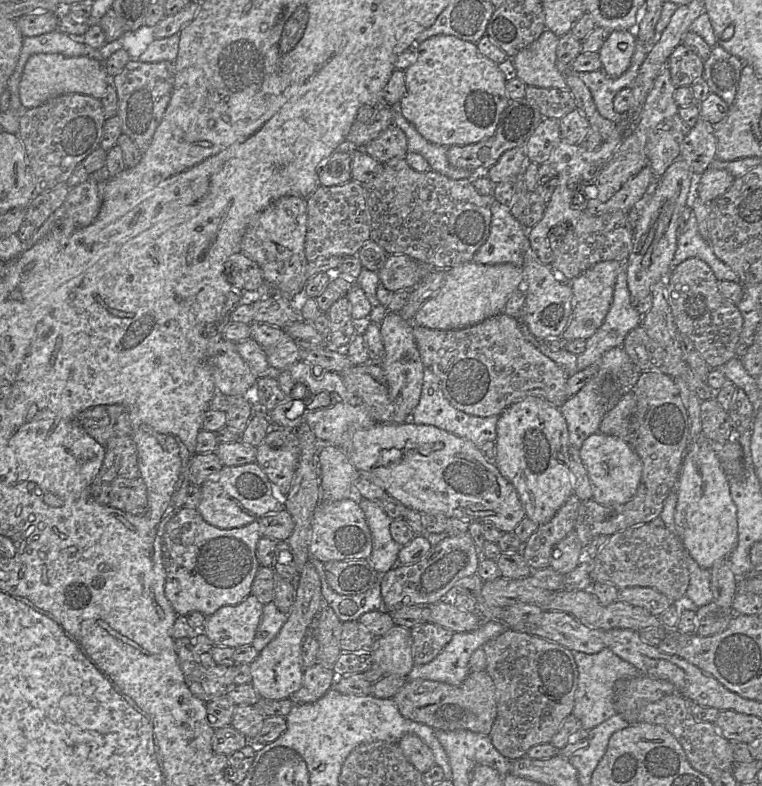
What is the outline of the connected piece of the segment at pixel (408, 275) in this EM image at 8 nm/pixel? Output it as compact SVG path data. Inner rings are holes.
M387 255L377 274L380 283L390 292L410 290L421 280L418 262L407 255Z

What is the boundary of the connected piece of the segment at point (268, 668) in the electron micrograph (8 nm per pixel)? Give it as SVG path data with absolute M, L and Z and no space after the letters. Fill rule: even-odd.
M308 561L297 577L295 600L285 623L277 636L250 663L251 684L261 698L272 700L290 698L301 688L304 674L301 664L301 644L305 635L311 631L311 623L321 608L322 594L319 575L313 564Z

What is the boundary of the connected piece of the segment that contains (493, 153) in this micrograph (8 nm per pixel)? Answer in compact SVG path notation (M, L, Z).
M525 97L511 100L501 113L496 130L491 137L474 144L449 147L446 153L448 162L456 168L485 173L504 152L524 146L543 118L539 108L532 105Z

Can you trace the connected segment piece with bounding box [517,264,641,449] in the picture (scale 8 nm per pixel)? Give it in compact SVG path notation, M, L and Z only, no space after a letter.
M624 264L619 271L613 293L611 307L599 329L587 340L586 348L580 355L572 354L564 348L557 352L552 352L541 341L537 340L529 331L522 319L517 319L519 329L529 343L534 345L541 353L559 365L570 378L577 371L597 364L596 374L588 383L566 403L559 408L566 420L569 432L569 445L580 449L583 442L591 435L599 431L599 426L604 414L615 402L626 392L633 390L640 371L638 371L625 350L620 347L627 334L641 324L641 314L636 310L629 294L626 272Z

